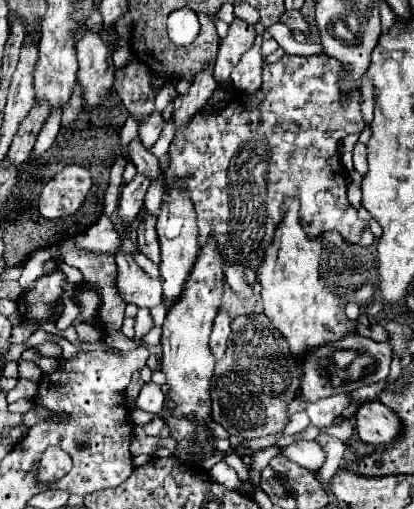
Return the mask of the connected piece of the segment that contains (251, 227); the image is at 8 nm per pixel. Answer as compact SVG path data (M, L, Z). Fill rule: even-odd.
M284 54L282 60L262 66L262 86L254 94L238 92L222 112L206 116L198 112L190 126L176 132L170 144L170 166L166 172L166 182L174 184L178 176L194 202L198 214L200 246L214 236L228 264L242 264L258 268L264 260L266 246L274 238L278 220L282 218L280 206L284 198L298 196L302 202L300 220L310 236L322 234L326 228L336 228L342 236L360 246L370 246L374 236L370 224L358 218L358 210L346 198L346 170L340 162L340 140L352 132L362 132L364 120L360 112L360 94L356 92L356 102L342 104L340 100L340 80L344 76L342 64L326 54L314 56L290 56Z

